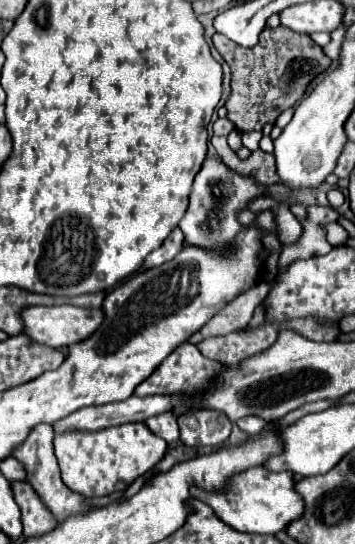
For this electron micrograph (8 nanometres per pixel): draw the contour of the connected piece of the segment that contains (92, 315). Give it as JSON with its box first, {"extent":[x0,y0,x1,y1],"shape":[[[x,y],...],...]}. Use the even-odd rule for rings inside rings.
{"extent":[23,304,105,348],"shape":[[[73,304],[39,306],[39,308],[27,308],[27,312],[23,312],[23,324],[25,324],[23,332],[39,344],[59,348],[59,346],[71,346],[75,342],[89,338],[101,326],[103,320],[105,320],[105,314],[101,308],[83,308]]]}

